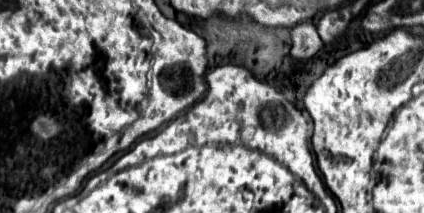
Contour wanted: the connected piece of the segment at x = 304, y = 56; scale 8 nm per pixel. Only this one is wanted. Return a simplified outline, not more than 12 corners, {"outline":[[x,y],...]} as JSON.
{"outline":[[314,24],[292,28],[292,58],[308,60],[322,50]]}

